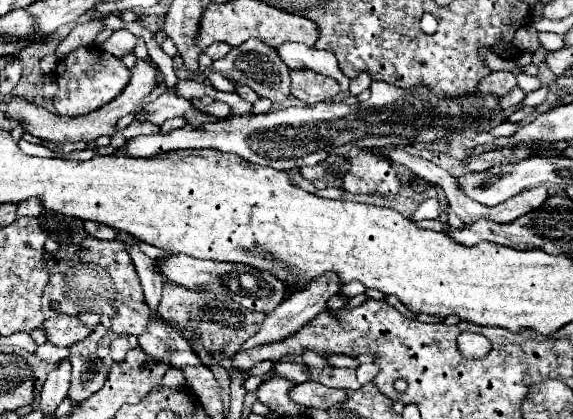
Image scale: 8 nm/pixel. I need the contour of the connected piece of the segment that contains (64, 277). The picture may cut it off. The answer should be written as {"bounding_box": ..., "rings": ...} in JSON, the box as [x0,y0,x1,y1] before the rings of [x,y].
{"bounding_box":[42,237,150,335],"rings":[[[86,237],[76,245],[60,245],[56,253],[44,255],[50,279],[42,293],[44,317],[60,313],[78,317],[84,311],[110,317],[110,331],[118,335],[140,335],[146,329],[150,311],[146,309],[134,263],[122,241],[100,241]]]}

